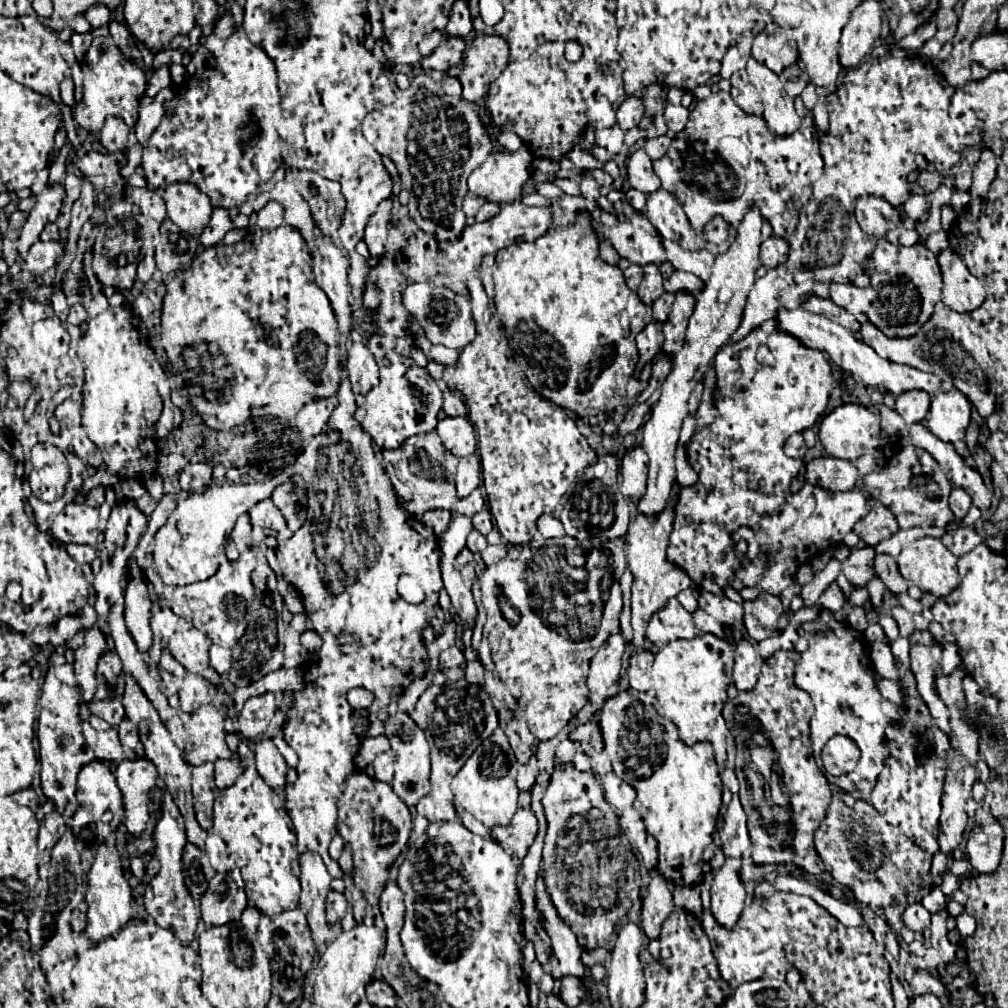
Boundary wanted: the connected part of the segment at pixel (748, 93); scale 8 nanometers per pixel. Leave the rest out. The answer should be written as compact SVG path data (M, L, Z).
M749 82L743 84L743 86L739 86L739 88L731 88L729 94L733 96L733 100L737 102L737 106L739 106L745 114L753 114L753 116L759 116L759 114L761 114L761 110L763 110L761 100L759 100L755 88L753 88Z

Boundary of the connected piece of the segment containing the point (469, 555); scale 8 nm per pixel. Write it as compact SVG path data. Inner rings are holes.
M465 538L465 548L463 548L463 550L461 550L461 552L459 552L459 554L457 554L457 558L455 558L455 568L457 568L457 572L459 572L459 576L461 576L461 570L463 569L463 567L472 561L472 559L474 559L474 553L472 553L467 547L466 547L466 539Z

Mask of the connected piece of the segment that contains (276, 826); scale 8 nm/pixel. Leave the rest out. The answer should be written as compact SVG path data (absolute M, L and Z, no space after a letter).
M243 770L233 786L227 786L217 794L213 804L213 826L205 838L205 854L217 872L227 872L233 868L241 872L251 906L261 910L265 916L273 918L283 910L299 906L299 852L291 818L285 812L281 798L261 780L257 770Z

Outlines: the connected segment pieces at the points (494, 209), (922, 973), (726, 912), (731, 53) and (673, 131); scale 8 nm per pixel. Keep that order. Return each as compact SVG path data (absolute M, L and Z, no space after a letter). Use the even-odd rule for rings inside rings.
M483 202L483 206L477 210L475 214L475 220L477 222L483 222L483 220L489 220L491 216L495 216L499 212L499 206L493 204L493 202Z
M915 970L915 976L913 976L909 988L911 988L913 994L925 994L925 992L941 994L943 992L943 982L927 970Z
M727 858L725 864L713 874L713 882L709 886L709 912L723 928L731 928L745 906L745 890L743 882L739 880L739 866L739 860Z
M733 44L727 48L723 60L721 60L721 76L729 78L733 72L737 72L739 68L745 68L745 62L751 54L747 50L743 50L741 44Z
M665 104L665 112L663 112L663 118L665 118L665 124L667 124L667 136L673 138L677 136L683 128L685 128L685 122L687 122L687 116L689 116L689 110L683 108L683 106L673 106L673 104Z

